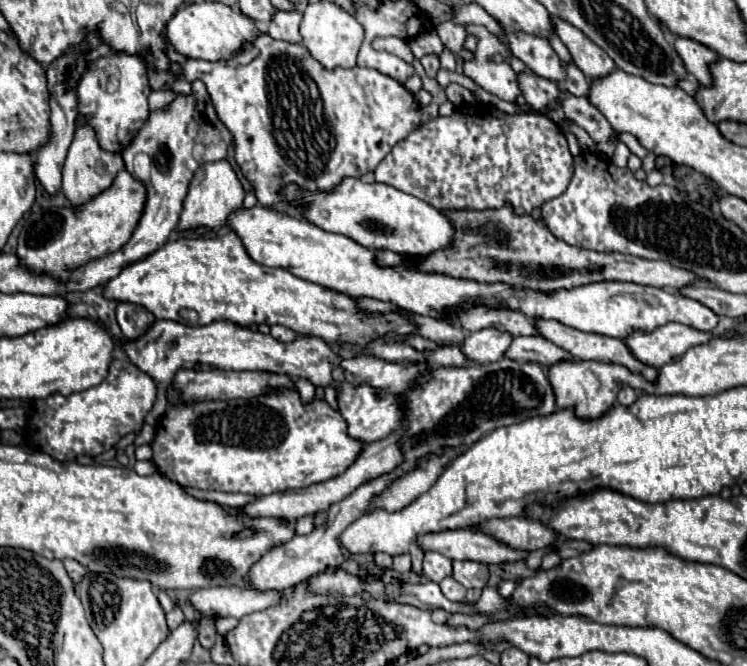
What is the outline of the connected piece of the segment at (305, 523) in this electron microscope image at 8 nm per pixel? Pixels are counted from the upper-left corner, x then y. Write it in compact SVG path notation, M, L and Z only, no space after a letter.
M314 514L301 517L296 520L295 523L295 534L296 535L307 535L314 529Z

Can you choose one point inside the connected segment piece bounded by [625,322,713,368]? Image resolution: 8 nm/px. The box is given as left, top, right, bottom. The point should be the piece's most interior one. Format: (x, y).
(665, 344)

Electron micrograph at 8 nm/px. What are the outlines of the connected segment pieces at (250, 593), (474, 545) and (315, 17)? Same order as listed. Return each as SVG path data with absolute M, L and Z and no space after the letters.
M229 586L229 588L199 588L199 590L193 590L191 596L189 596L189 602L191 606L195 608L195 612L199 614L199 640L201 640L201 646L203 648L211 648L215 644L215 638L217 638L217 628L215 628L215 620L217 618L243 618L247 614L253 614L253 612L261 612L265 608L271 608L271 606L277 606L283 598L283 590L257 590L257 588L235 588L235 586Z
M469 528L419 536L419 544L423 550L441 552L451 560L473 560L481 564L517 562L529 554L527 550L515 550L485 532L473 532Z
M315 2L315 4L309 4L303 14L301 36L303 36L303 46L327 70L335 70L335 68L351 70L355 66L357 52L363 42L363 28L349 12L341 10L337 4Z

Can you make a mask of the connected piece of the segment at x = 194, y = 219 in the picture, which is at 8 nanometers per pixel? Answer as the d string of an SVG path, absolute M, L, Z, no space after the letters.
M219 160L219 162L205 162L201 164L201 168L195 172L191 184L189 184L189 194L183 202L183 212L179 218L179 226L177 232L195 232L199 228L207 228L213 232L219 232L227 226L227 218L235 212L243 208L243 186L239 182L239 178L235 176L233 168L229 166L227 160Z

